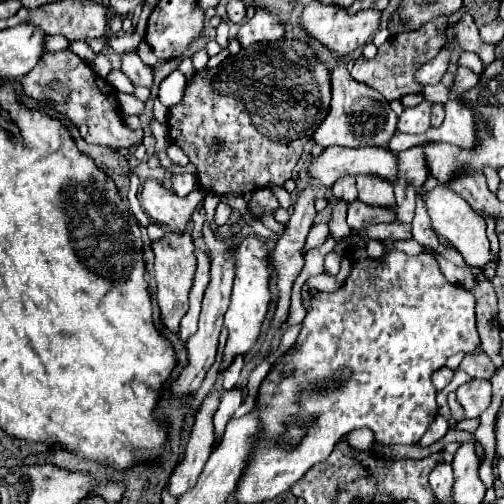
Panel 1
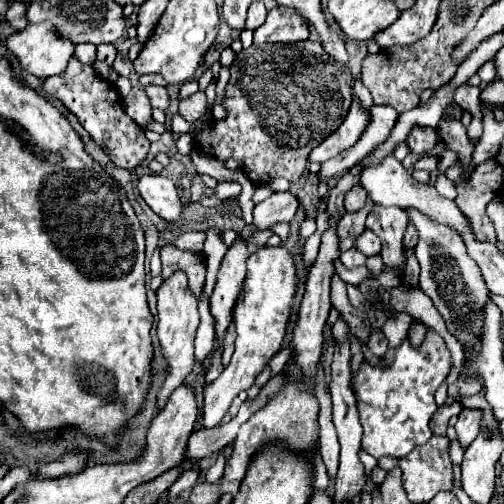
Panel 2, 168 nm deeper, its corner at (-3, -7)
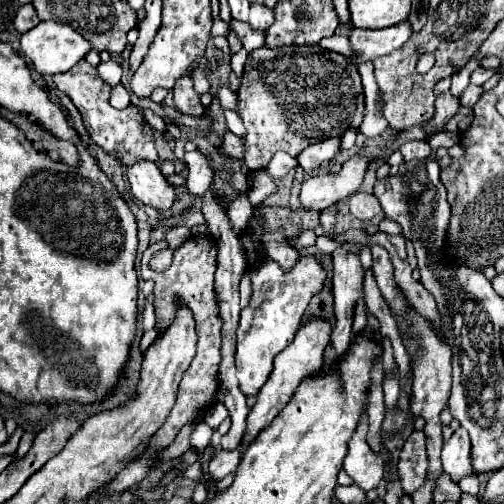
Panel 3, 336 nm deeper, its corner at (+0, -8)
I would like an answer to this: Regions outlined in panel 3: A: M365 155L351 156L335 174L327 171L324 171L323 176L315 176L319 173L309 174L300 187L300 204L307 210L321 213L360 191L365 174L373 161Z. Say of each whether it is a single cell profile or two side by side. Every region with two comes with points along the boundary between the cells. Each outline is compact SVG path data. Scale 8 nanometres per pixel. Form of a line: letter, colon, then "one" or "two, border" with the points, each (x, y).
A: one

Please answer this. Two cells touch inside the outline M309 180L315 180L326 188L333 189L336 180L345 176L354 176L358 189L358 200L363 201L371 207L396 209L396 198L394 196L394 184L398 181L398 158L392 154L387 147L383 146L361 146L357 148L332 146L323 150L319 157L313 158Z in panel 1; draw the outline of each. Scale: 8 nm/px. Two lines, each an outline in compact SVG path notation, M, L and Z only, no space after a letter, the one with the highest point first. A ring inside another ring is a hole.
M332 146L323 150L319 157L313 158L308 168L311 166L311 176L309 180L315 180L323 184L326 188L333 189L336 180L345 176L357 176L365 174L383 180L394 185L398 181L398 158L396 154L392 154L387 147L383 146L361 146L357 148Z
M365 174L355 176L358 189L358 200L371 207L396 209L394 185Z

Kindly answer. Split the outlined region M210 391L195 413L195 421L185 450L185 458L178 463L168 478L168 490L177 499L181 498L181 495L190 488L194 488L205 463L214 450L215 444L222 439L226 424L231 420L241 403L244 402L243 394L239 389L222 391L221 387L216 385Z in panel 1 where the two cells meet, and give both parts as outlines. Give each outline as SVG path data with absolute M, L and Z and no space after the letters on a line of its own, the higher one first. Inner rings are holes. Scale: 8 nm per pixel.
M216 385L210 391L195 413L185 458L178 463L168 478L168 490L177 499L190 488L194 488L218 442L214 433L213 416L218 412L222 390L219 385Z
M239 389L231 391L222 391L221 402L218 406L218 412L213 416L214 433L217 440L222 439L226 424L231 420L235 411L244 402L243 394Z

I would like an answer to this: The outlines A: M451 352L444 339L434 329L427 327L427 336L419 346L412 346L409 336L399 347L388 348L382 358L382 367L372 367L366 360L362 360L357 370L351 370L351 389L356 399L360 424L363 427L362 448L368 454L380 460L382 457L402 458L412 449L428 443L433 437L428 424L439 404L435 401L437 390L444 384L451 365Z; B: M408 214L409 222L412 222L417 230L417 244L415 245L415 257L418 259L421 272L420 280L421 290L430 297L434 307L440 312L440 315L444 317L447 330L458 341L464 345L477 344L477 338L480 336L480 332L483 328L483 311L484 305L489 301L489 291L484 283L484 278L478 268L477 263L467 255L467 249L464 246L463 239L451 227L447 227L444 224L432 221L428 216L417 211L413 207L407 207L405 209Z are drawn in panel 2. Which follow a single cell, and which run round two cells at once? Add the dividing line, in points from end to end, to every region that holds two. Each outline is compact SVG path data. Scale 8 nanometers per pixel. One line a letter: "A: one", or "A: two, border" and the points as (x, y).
A: one
B: one

